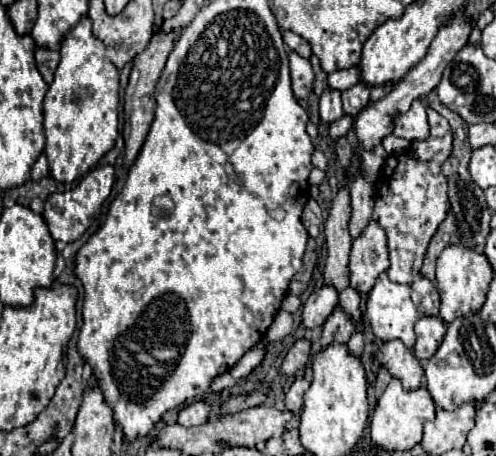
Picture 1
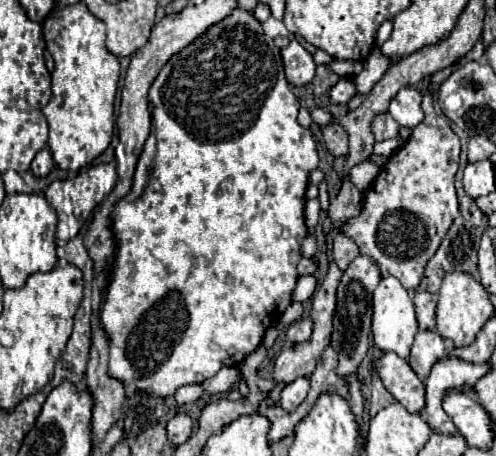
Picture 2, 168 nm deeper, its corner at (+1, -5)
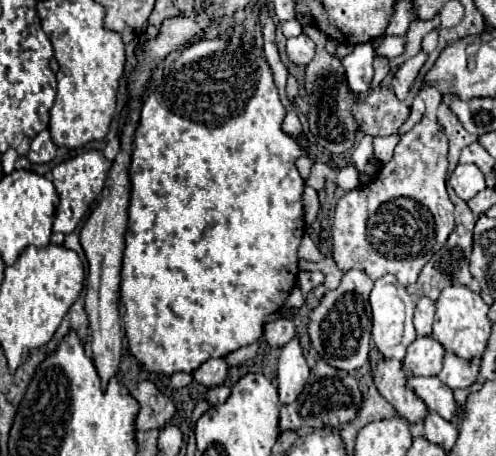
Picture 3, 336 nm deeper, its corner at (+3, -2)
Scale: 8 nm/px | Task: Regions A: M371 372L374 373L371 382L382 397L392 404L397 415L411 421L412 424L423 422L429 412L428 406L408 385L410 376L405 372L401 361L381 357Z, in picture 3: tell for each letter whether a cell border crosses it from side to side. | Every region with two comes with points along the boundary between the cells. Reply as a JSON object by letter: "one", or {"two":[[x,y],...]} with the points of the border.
{"A":"one"}

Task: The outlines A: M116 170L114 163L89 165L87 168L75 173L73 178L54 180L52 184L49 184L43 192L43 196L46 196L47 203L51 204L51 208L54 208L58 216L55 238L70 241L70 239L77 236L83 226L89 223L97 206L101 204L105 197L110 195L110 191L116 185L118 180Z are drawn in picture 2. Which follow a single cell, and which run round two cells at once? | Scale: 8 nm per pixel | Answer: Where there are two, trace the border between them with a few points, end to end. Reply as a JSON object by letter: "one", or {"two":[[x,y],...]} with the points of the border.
{"A":"one"}

